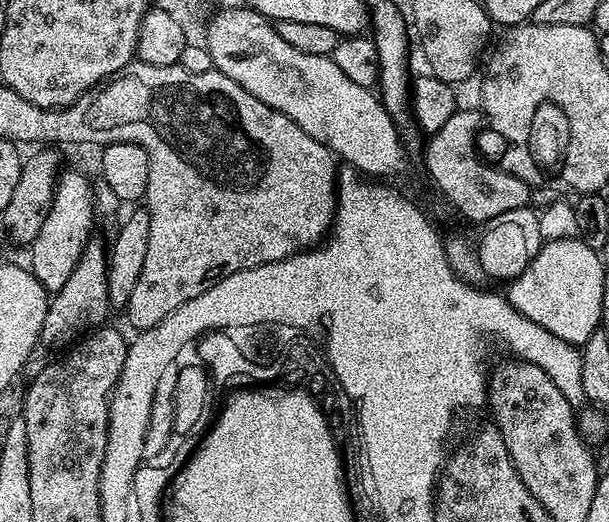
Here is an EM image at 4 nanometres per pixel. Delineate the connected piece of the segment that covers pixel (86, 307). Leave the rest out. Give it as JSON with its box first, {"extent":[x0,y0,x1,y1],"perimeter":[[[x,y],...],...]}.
{"extent":[40,241,111,350],"perimeter":[[[89,241],[85,247],[77,266],[75,266],[72,274],[68,276],[66,284],[62,288],[53,293],[46,316],[43,318],[42,332],[40,333],[40,342],[53,350],[73,345],[78,339],[81,339],[86,333],[99,329],[107,321],[107,314],[110,314],[111,306],[109,304],[109,286],[108,286],[108,264],[107,249],[96,242]]]}

